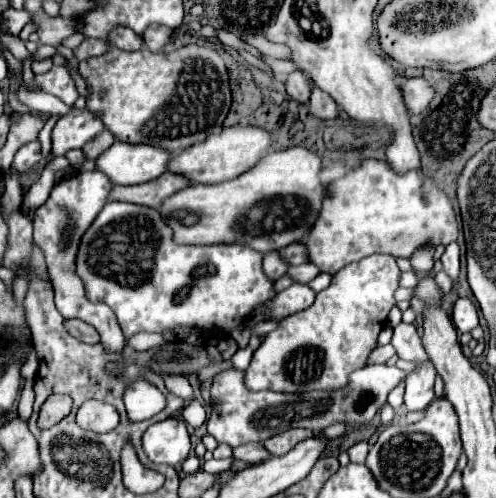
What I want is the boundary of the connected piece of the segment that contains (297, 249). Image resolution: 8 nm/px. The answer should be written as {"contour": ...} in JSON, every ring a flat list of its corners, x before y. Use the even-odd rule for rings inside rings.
{"contour":[[289,244,289,248,279,250,279,254,283,256,283,260,287,260,289,266,299,266,299,264,307,262,307,254,301,244]]}

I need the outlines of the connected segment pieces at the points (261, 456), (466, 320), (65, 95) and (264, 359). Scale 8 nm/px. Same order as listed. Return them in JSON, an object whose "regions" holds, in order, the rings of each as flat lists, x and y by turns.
{"regions":[[[253,442,253,444,243,444,243,446,233,448,233,456,235,456,237,460,241,460,241,462,257,464,257,462,267,460,271,454,269,454,259,442]],[[459,298,459,300,455,302,451,318,453,318,453,324,455,324,455,328,457,328,459,332,471,332,471,330,479,324,479,320,477,320,477,310,475,310,475,306,471,304,471,300,467,300,467,298]],[[53,66,45,76,37,76,37,82,43,92,55,94,67,106,73,106,75,100,79,98,79,92,75,88,75,82,73,82,67,66]],[[371,254,361,262,347,264,335,276,329,288,321,290,315,302,297,314,291,314,279,322,279,326,265,336,255,350,253,360,245,372,245,384,249,390,273,390,273,392,309,392,309,390,339,390,349,382,349,374,365,366,365,360,377,346,377,336,387,324,387,314,393,308,393,292,397,290,399,268,393,256]]]}

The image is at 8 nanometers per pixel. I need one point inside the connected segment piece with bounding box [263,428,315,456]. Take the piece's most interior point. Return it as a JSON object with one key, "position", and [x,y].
{"position":[281,444]}

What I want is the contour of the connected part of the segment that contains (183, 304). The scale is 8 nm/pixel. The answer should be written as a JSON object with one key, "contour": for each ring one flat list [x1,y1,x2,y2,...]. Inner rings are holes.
{"contour":[[107,202,81,238,77,250,77,276,81,276,85,284,85,294,89,300,103,302,115,312,127,338,135,332,161,332,179,324,227,336,241,326,259,304,275,296,273,282,261,270,263,256,257,250,239,244,181,246,171,240,171,234,159,210,129,202]]}

